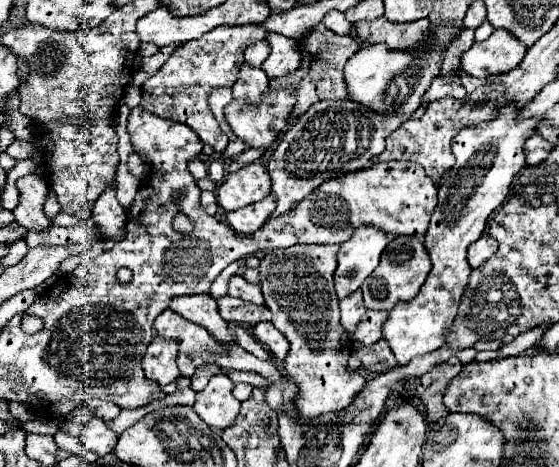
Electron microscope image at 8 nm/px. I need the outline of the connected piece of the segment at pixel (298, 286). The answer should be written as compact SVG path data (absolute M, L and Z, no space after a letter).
M298 244L298 246L290 246L290 248L272 250L270 254L266 254L262 258L262 264L260 264L260 278L262 278L260 286L264 292L266 306L272 312L272 324L290 342L290 352L284 360L284 368L286 368L286 374L292 378L292 382L300 390L298 398L296 398L296 408L298 408L300 416L308 418L308 420L318 418L326 412L338 412L338 410L350 406L350 402L358 394L358 388L362 388L362 384L366 382L364 376L348 370L348 366L346 366L350 346L348 346L348 334L340 326L338 296L334 292L334 282L332 282L332 274L336 268L336 252L338 252L338 246L334 246L334 244L328 244L328 246Z

